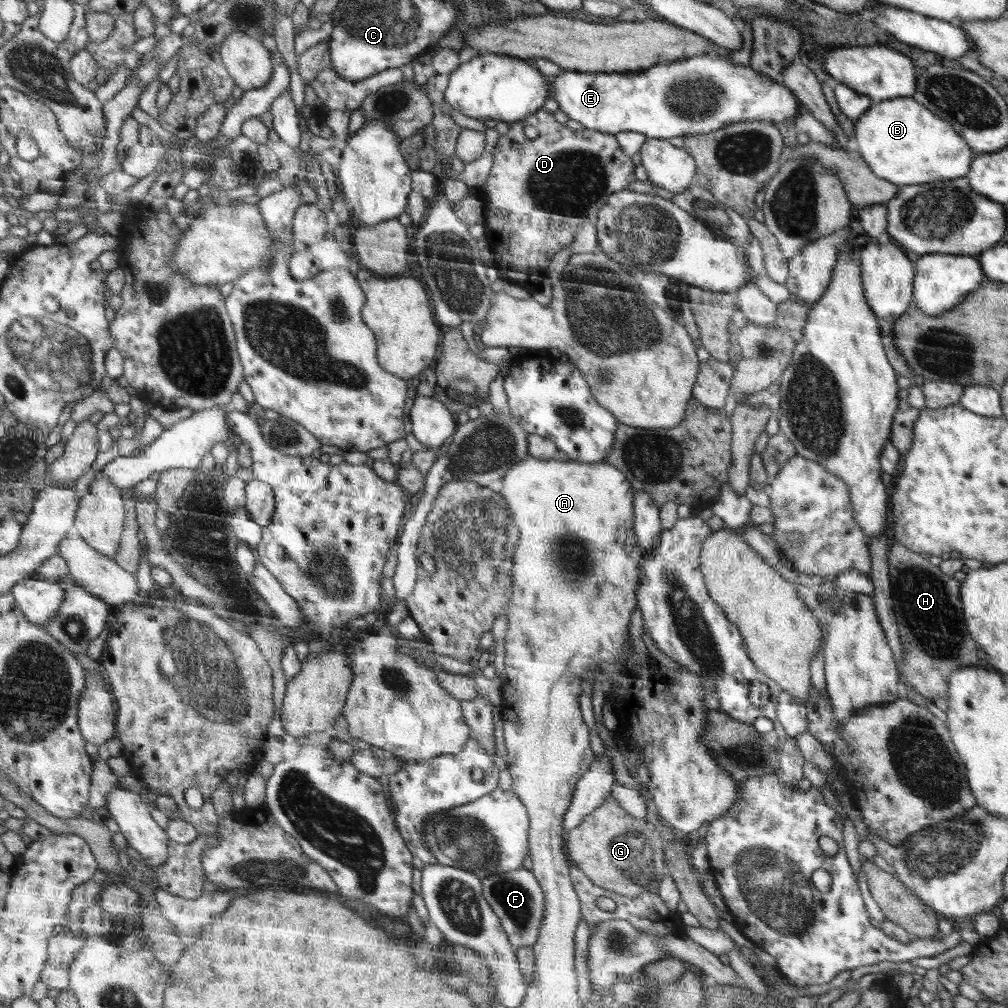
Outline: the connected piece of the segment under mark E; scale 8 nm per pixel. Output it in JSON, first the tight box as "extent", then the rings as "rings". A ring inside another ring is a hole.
{"extent":[546,54,799,139],"rings":[[[702,54],[691,56],[686,59],[673,60],[669,63],[657,64],[650,67],[650,69],[640,70],[639,72],[632,71],[628,73],[588,73],[588,72],[576,72],[574,70],[565,71],[554,78],[546,78],[549,84],[549,99],[553,99],[559,107],[561,112],[564,112],[569,120],[579,122],[588,130],[596,130],[600,133],[609,133],[617,136],[619,133],[626,133],[627,131],[633,131],[634,133],[644,134],[648,139],[669,139],[672,137],[688,137],[690,135],[700,135],[713,133],[715,130],[729,125],[730,123],[742,122],[742,121],[769,121],[774,124],[776,122],[789,122],[793,121],[793,118],[797,116],[799,101],[791,94],[784,86],[774,83],[769,80],[769,76],[758,75],[750,69],[750,66],[738,65],[732,62],[730,59],[721,59],[718,55]]]}

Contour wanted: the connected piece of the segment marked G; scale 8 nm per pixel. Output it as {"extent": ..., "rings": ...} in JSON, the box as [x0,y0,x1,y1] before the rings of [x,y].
{"extent":[566,795,664,897],"rings":[[[612,795],[605,798],[596,810],[584,817],[580,825],[569,831],[566,847],[568,847],[568,855],[574,861],[574,865],[582,869],[590,881],[599,887],[604,887],[627,897],[636,897],[646,891],[658,892],[662,874],[664,874],[660,834],[652,824],[648,824],[648,821],[634,818],[628,814],[624,808],[618,805],[618,801]]]}

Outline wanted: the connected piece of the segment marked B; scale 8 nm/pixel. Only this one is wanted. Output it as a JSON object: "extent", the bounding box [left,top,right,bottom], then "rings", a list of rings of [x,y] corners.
{"extent":[854,97,973,186],"rings":[[[911,97],[873,102],[855,121],[854,138],[870,170],[899,186],[964,177],[973,164],[969,144],[953,126]]]}

